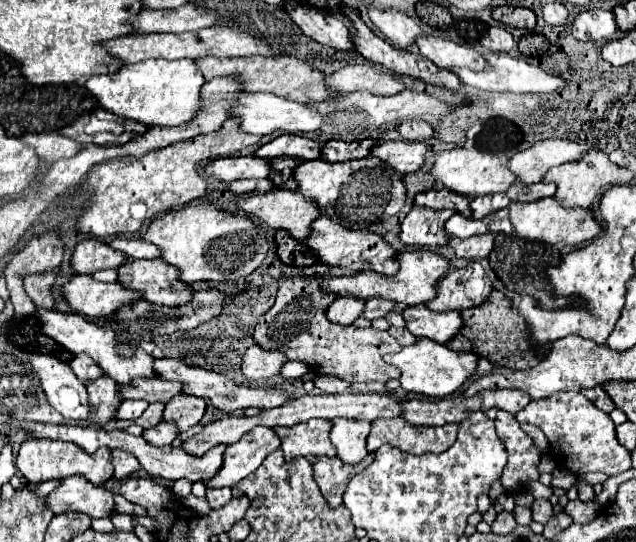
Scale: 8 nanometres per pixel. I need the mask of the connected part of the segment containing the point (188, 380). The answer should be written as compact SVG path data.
M170 358L156 360L154 362L154 370L158 370L158 376L164 378L164 380L178 380L178 382L182 382L186 394L206 398L208 402L212 402L218 410L222 410L226 414L230 414L234 410L250 408L250 406L258 406L262 410L268 410L268 408L276 408L276 406L280 406L280 404L284 404L284 402L290 400L280 390L254 390L254 388L242 386L242 384L236 384L234 380L230 380L230 378L226 378L222 374L216 374L212 370L204 370L204 368L196 368L196 366L186 366L180 360L170 360Z

